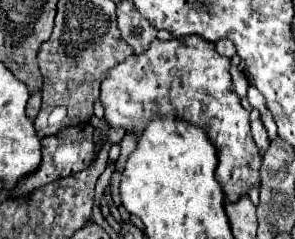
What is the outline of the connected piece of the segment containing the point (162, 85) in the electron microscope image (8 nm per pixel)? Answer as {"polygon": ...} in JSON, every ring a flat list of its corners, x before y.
{"polygon":[[186,36,186,38,172,38,168,42,152,40,150,48,144,54,132,54,112,70,108,70,106,80,102,82,100,100,104,104,104,118,114,128,124,128,126,132,140,134,146,126,146,122,160,114,160,116,178,116,186,118,188,122,194,122,206,134,210,134,216,150,218,150,218,168,216,178,222,182,226,200,238,202,242,196,250,192,250,188,260,186,260,150,252,140,250,132,250,114,242,108,238,94,234,92,232,78,230,78,230,58,218,56,214,50,214,44,200,38,200,36]]}

